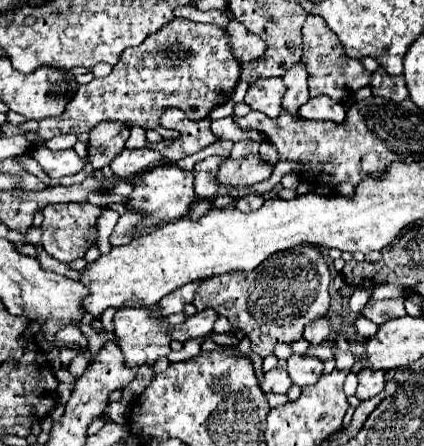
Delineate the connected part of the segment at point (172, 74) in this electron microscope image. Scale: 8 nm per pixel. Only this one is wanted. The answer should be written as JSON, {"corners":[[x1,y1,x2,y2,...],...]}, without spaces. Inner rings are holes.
{"corners":[[175,20,167,24,167,28,161,28,155,32,155,36,149,36,143,40,143,44,135,48,127,48,121,56,121,60,113,66,113,72,105,78,93,78,89,84,79,86,73,100,67,104,63,116,59,118,47,118,39,122,25,122,17,128,17,132,33,130,45,140,59,136,59,134,81,134,91,132,99,122,123,122,123,124,137,124,145,130,157,130,165,140,175,140,181,134,177,130,167,130,159,124,159,118,163,110,167,108,179,108,187,114,189,120,203,120,209,116,209,112,221,104,225,104,231,98,231,92,239,80,241,66,231,54,231,46,227,40,227,32,223,28,215,28,215,24,195,24,191,20]]}

